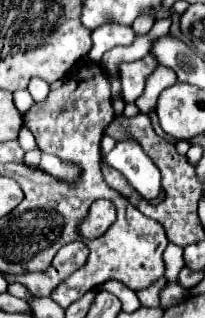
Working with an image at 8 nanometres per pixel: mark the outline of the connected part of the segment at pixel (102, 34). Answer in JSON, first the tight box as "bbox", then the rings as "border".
{"bbox":[86,24,134,64],"border":[[[104,24],[92,30],[92,48],[90,56],[86,56],[86,62],[100,64],[100,58],[104,52],[108,52],[114,46],[126,46],[134,40],[134,30],[130,26],[116,26],[116,24]]]}

